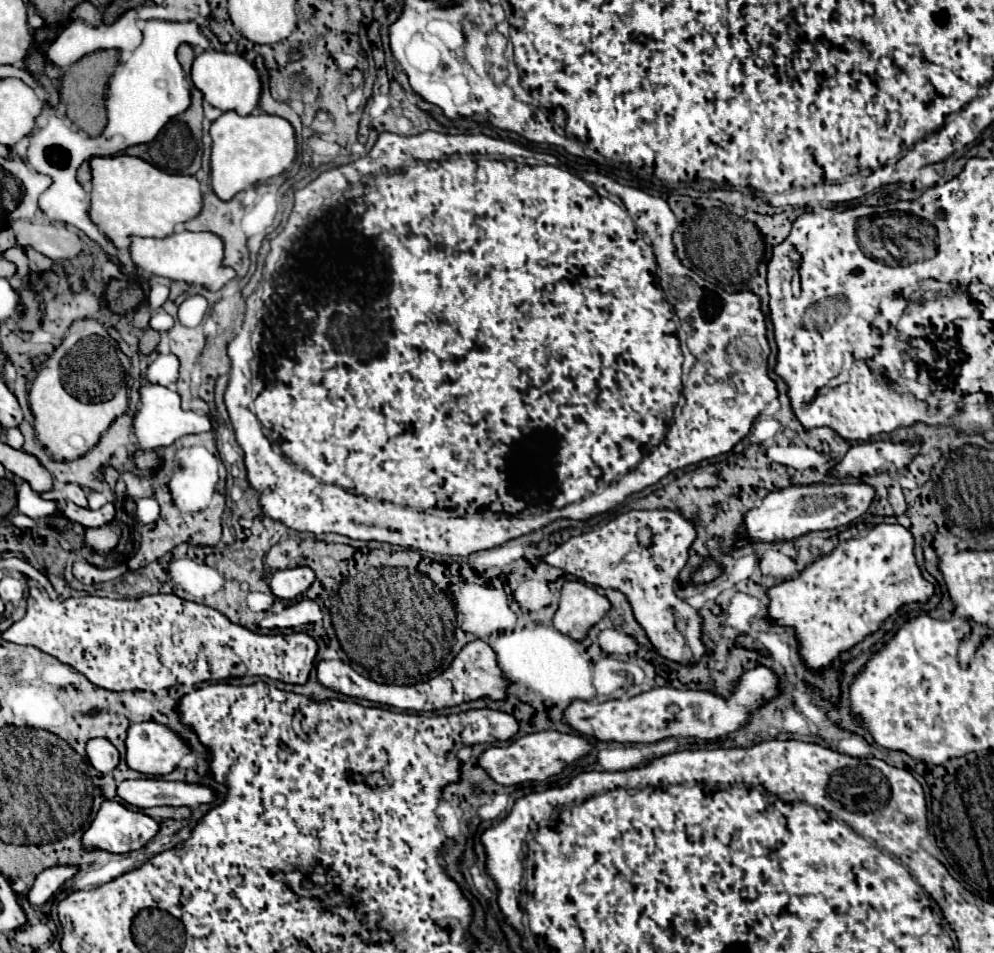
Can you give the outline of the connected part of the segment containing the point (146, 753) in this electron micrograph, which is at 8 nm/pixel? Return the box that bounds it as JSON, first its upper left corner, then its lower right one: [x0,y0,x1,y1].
[127,721,189,775]

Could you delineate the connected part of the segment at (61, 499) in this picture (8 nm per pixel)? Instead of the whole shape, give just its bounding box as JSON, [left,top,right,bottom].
[41,483,87,507]

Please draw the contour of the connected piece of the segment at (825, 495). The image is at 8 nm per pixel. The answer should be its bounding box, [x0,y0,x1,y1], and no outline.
[745,483,875,541]

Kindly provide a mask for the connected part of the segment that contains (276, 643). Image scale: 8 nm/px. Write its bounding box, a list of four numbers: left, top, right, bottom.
[3,589,317,691]

